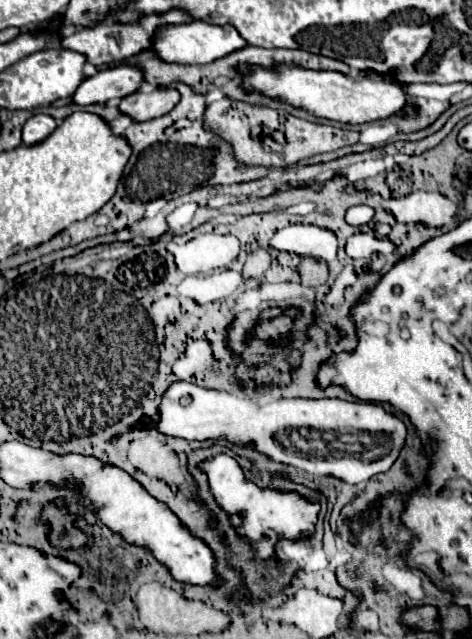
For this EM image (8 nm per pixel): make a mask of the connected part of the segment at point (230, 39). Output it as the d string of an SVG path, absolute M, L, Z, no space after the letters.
M192 21L192 23L180 23L180 25L164 25L156 29L156 35L152 39L152 45L148 51L158 55L166 63L184 63L184 65L204 65L212 63L240 47L244 47L246 41L240 37L236 27L232 25L210 25L204 21Z

